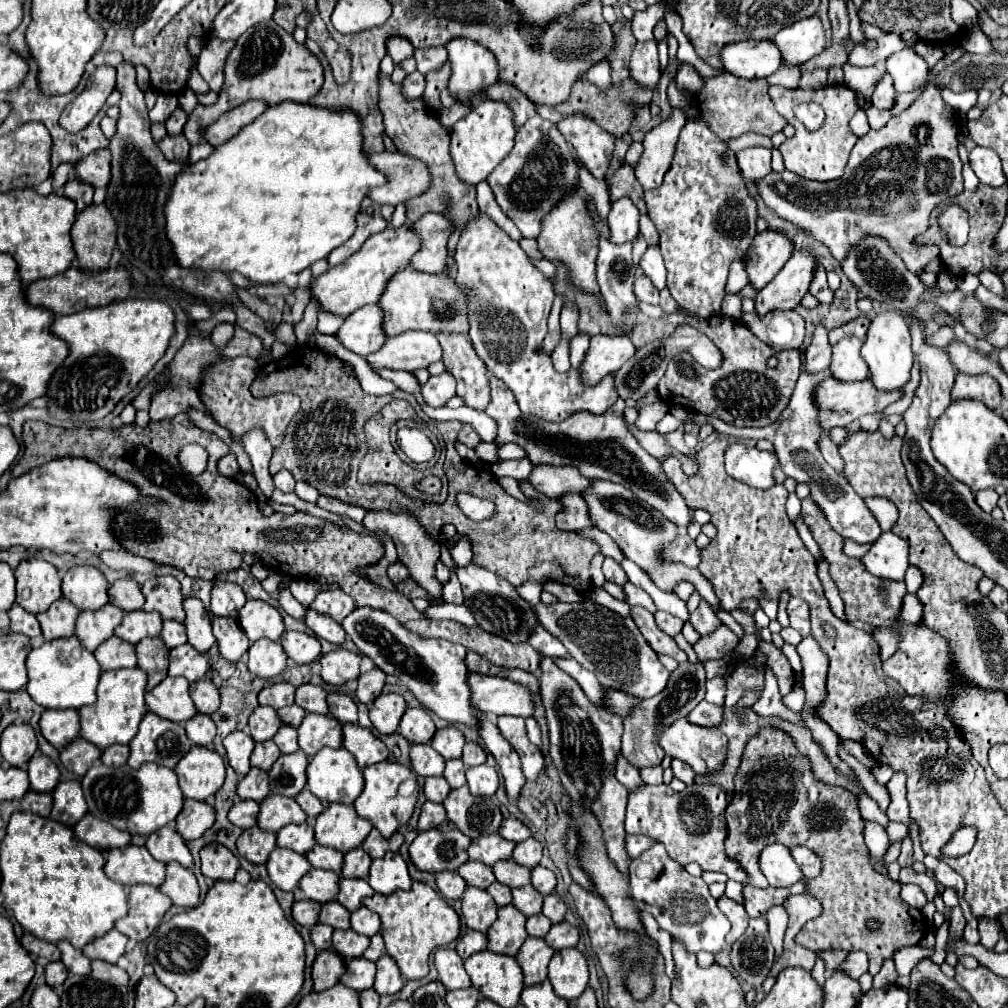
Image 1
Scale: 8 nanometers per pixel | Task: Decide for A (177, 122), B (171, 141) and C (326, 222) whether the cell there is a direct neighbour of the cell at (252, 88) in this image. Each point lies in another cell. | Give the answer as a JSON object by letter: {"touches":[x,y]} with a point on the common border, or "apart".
{"A":{"touches":[184,124]},"B":{"touches":[186,138]},"C":{"touches":[288,100]}}

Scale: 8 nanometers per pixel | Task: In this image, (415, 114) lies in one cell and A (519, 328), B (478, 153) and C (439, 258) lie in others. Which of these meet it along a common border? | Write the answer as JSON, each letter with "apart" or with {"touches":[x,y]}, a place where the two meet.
{"A":{"touches":[459,239]},"B":{"touches":[453,164]},"C":{"touches":[447,237]}}

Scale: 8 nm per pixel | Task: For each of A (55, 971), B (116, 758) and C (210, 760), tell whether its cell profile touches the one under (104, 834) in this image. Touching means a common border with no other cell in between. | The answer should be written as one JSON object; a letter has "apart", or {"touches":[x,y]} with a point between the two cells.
{"A":"apart","B":"apart","C":"apart"}

